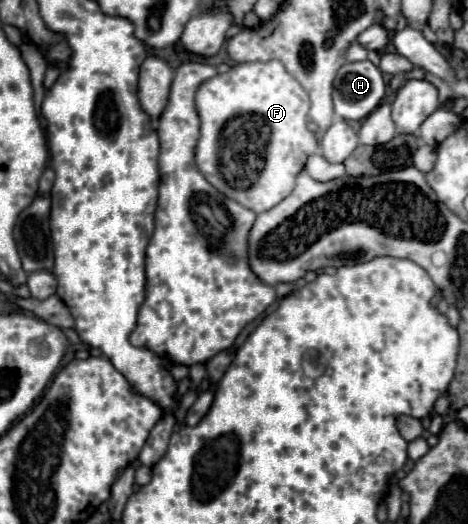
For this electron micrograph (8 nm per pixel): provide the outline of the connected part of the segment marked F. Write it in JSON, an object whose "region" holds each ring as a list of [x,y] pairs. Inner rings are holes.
{"region":[[[280,61],[266,63],[240,63],[230,71],[206,81],[196,95],[200,115],[200,139],[196,145],[196,163],[202,175],[226,197],[250,207],[254,213],[268,211],[286,199],[296,185],[298,173],[304,169],[306,159],[318,151],[318,137],[308,129],[310,99],[304,87],[286,71]],[[270,159],[270,179],[258,179],[266,161]]]}

